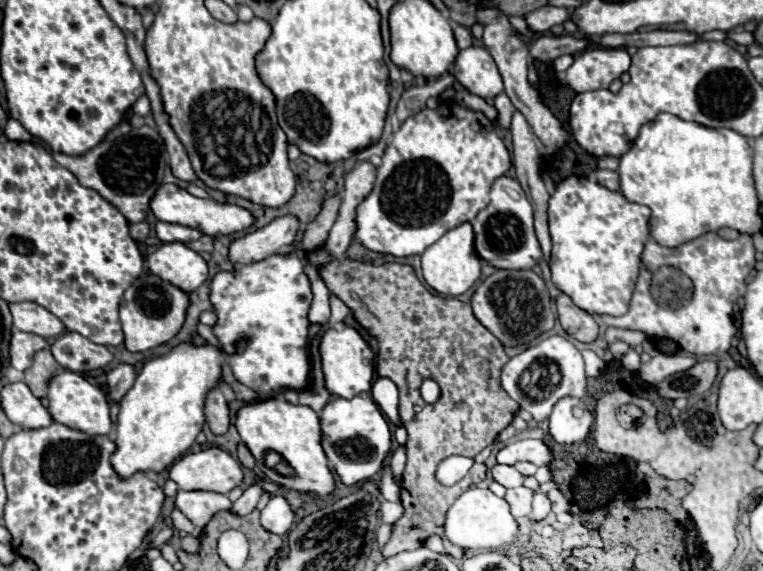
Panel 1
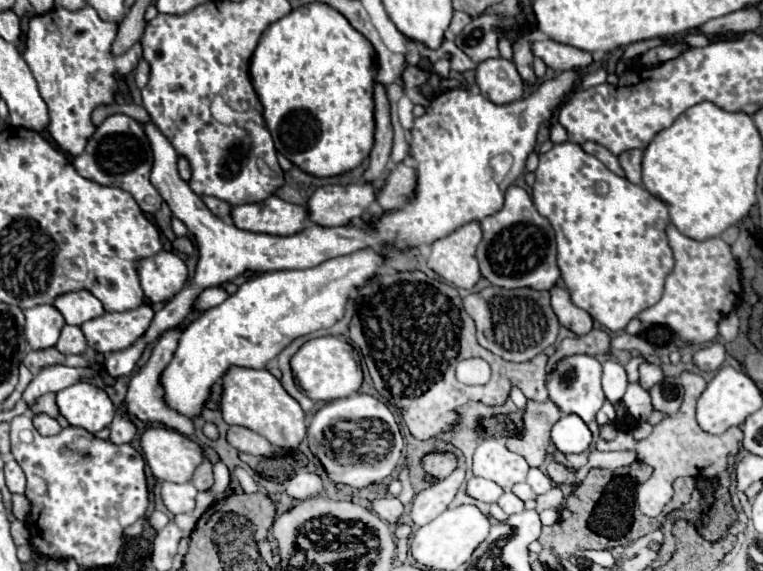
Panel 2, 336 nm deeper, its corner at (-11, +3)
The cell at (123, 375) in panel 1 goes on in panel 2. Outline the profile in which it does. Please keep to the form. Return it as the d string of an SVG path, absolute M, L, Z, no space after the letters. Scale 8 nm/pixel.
M122 401L116 409L116 417L110 425L110 441L114 443L130 443L136 437L136 425L128 415L128 407Z

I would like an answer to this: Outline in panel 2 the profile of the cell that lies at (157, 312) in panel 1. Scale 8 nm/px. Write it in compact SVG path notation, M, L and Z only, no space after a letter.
M142 303L136 309L124 313L104 313L94 321L82 325L82 333L90 349L98 353L122 351L134 345L150 327L156 311L150 303Z

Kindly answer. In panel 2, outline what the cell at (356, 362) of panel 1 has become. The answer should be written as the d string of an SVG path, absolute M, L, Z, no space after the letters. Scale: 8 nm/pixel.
M334 335L306 341L290 363L292 363L294 379L312 401L330 401L338 397L348 397L356 393L364 381L362 367L356 361L356 349L346 339Z

